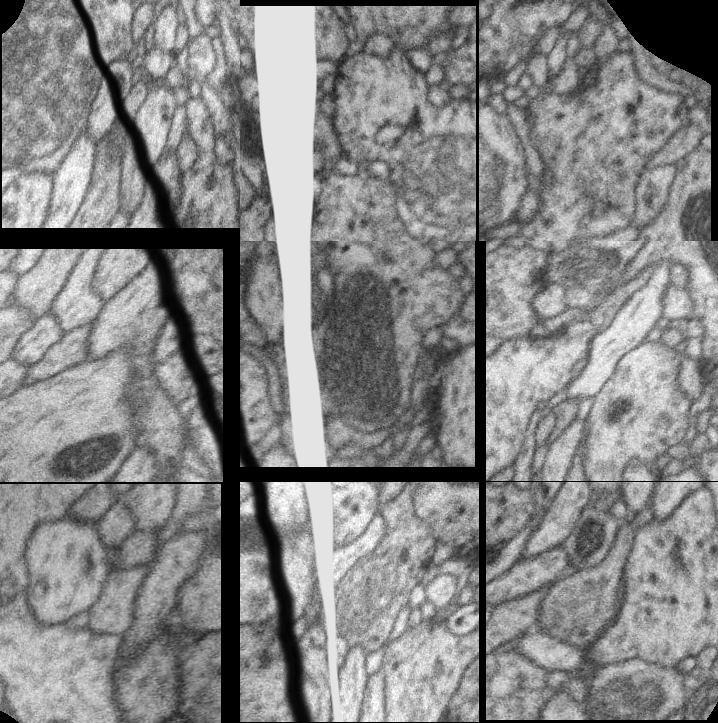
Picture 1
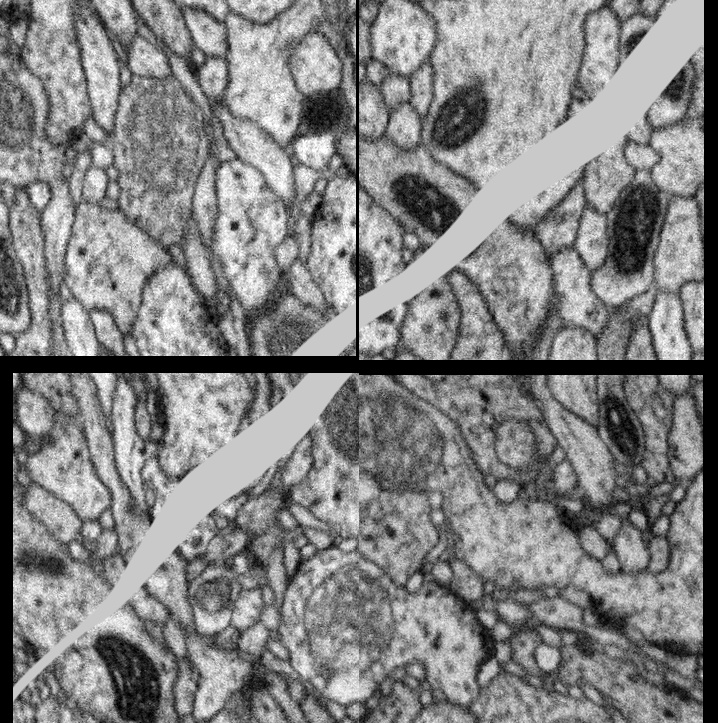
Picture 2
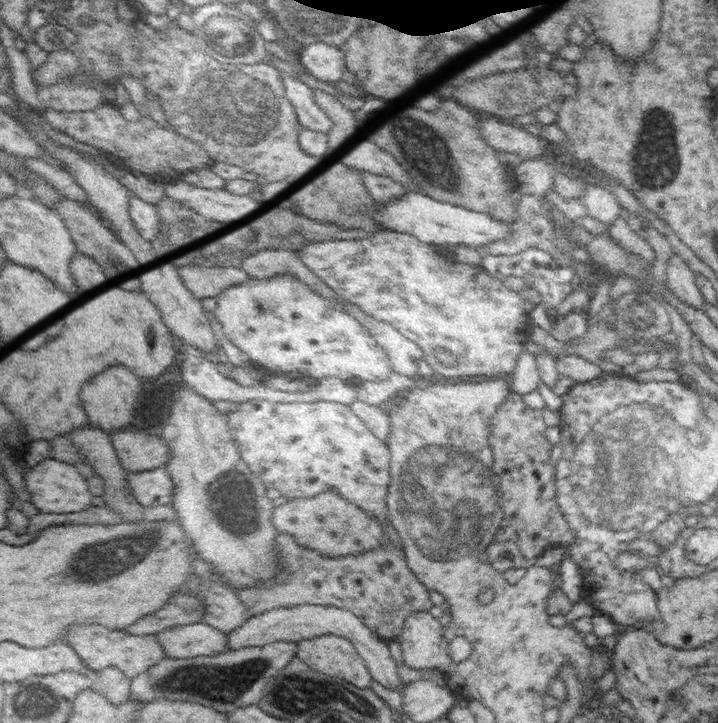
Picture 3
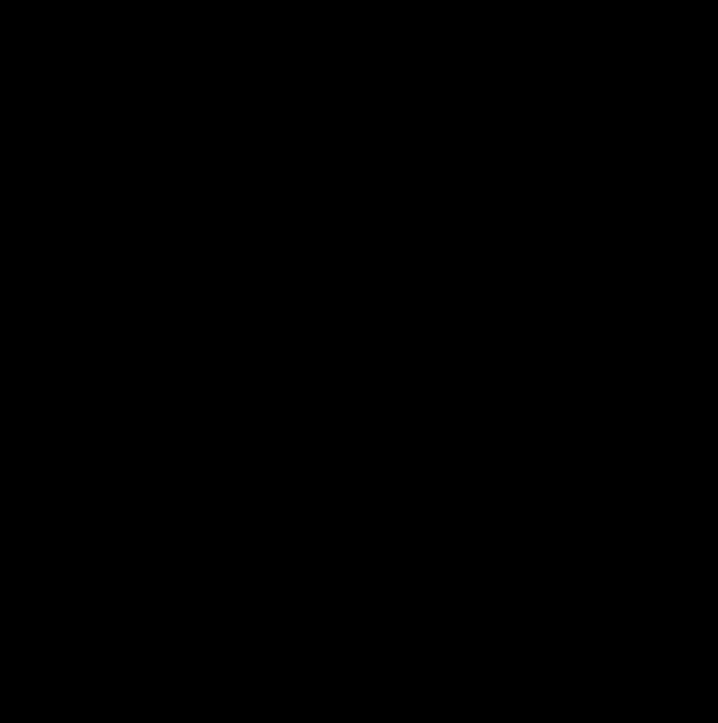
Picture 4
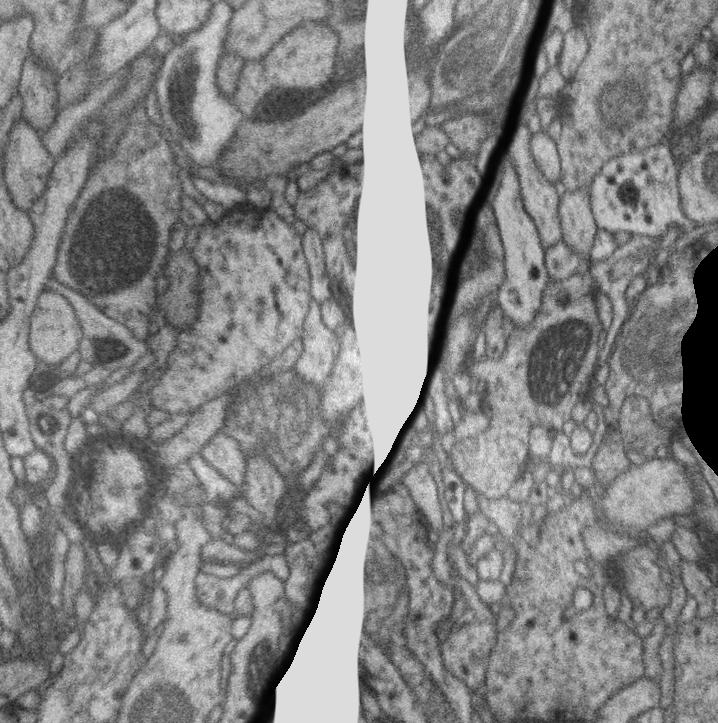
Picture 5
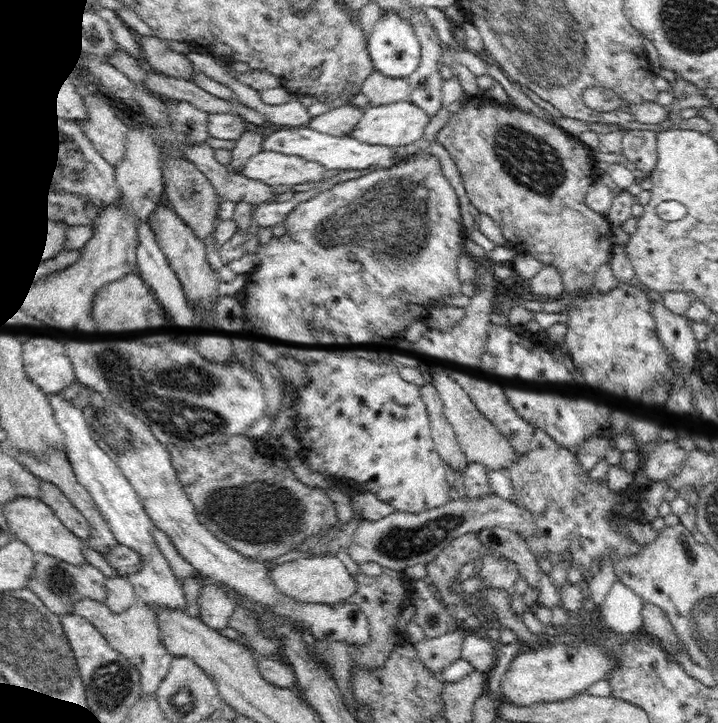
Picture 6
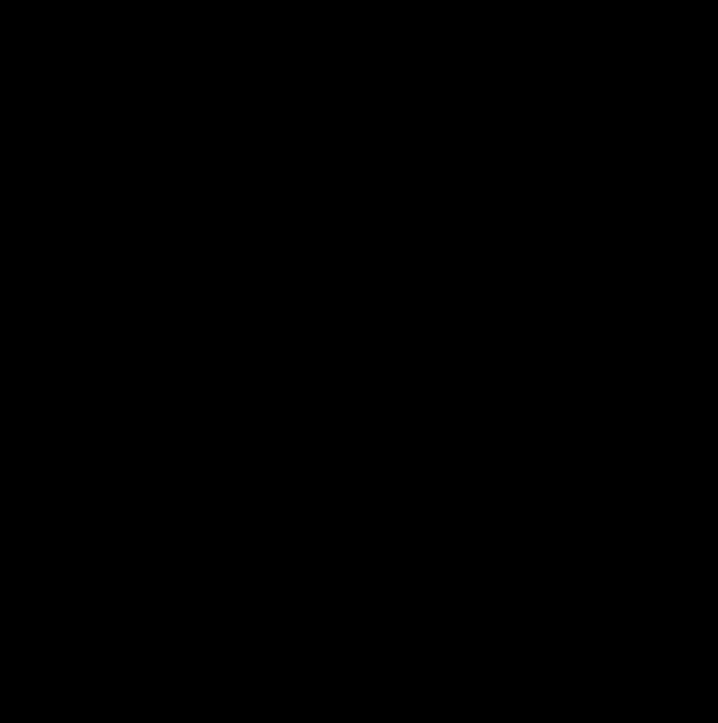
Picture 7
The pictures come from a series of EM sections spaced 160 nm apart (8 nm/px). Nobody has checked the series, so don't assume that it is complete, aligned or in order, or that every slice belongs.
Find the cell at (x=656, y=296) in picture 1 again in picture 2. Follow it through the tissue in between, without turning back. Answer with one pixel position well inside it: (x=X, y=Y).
(x=130, y=452)

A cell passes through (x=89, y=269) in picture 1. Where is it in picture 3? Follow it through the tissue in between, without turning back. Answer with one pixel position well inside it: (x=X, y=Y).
(x=223, y=611)

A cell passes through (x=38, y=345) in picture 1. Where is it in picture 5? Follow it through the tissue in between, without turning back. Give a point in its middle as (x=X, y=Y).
(x=25, y=165)

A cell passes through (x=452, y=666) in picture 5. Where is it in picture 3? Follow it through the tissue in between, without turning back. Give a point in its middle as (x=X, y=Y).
(x=681, y=280)

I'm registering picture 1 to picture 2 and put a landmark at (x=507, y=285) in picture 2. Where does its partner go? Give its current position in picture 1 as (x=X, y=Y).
(x=128, y=352)

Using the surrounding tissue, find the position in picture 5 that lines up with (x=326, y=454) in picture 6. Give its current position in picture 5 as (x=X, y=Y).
(x=198, y=263)

